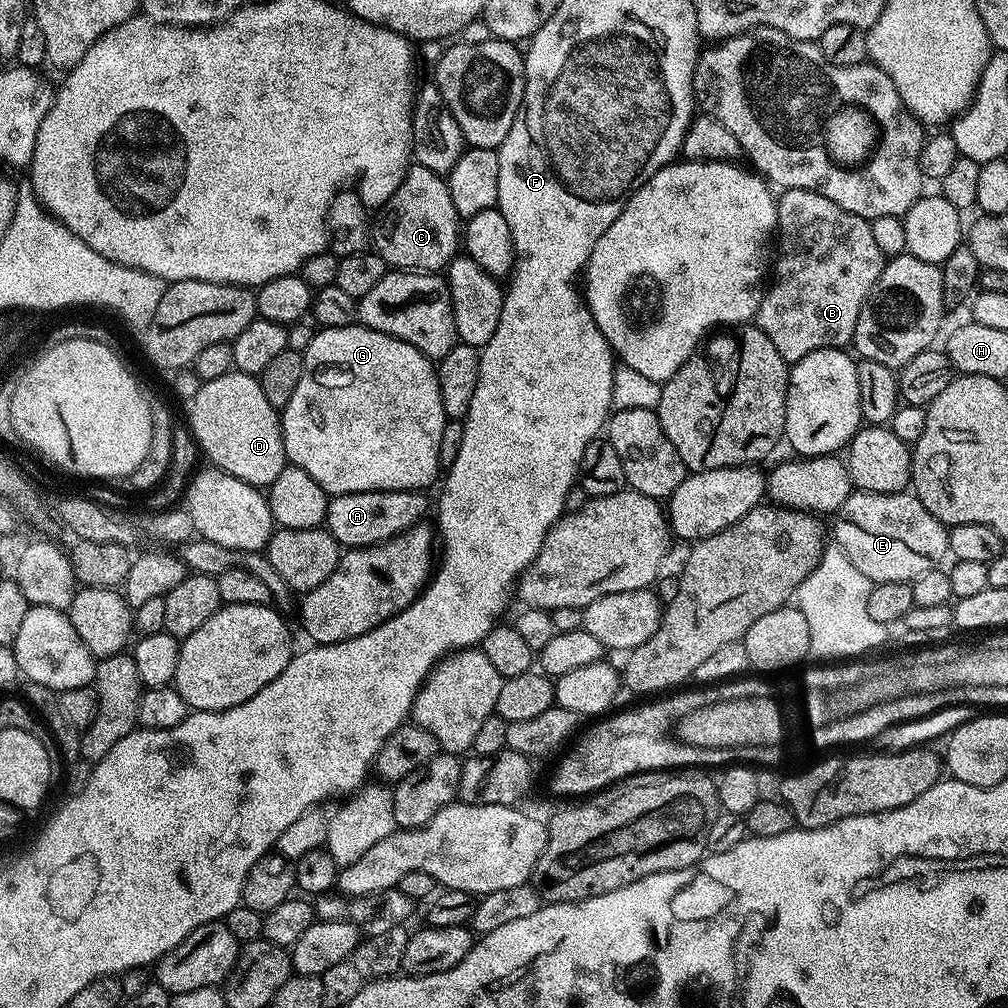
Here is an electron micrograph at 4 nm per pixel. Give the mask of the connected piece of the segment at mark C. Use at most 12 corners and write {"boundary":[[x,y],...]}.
{"boundary":[[413,163],[370,228],[392,270],[439,273],[462,244],[448,181]]}

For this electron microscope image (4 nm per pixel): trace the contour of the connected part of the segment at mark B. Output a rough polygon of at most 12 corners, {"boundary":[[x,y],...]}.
{"boundary":[[824,195],[776,200],[754,317],[791,366],[847,349],[886,258]]}

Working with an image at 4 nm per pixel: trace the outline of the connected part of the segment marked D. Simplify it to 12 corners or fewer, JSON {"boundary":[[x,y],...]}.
{"boundary":[[259,379],[205,380],[187,405],[199,451],[261,490],[286,466]]}

